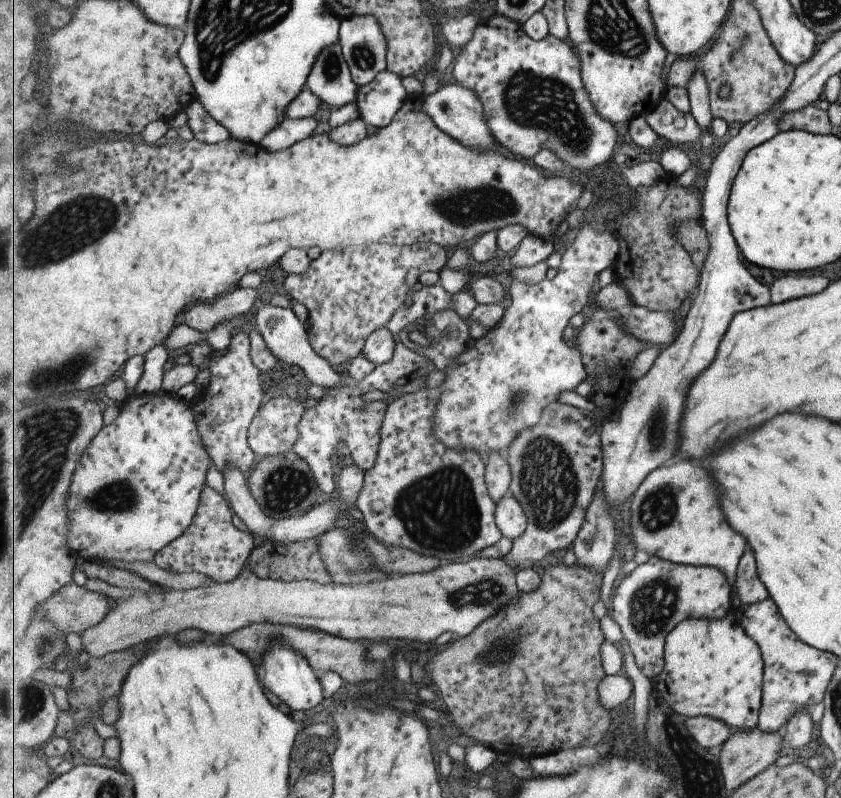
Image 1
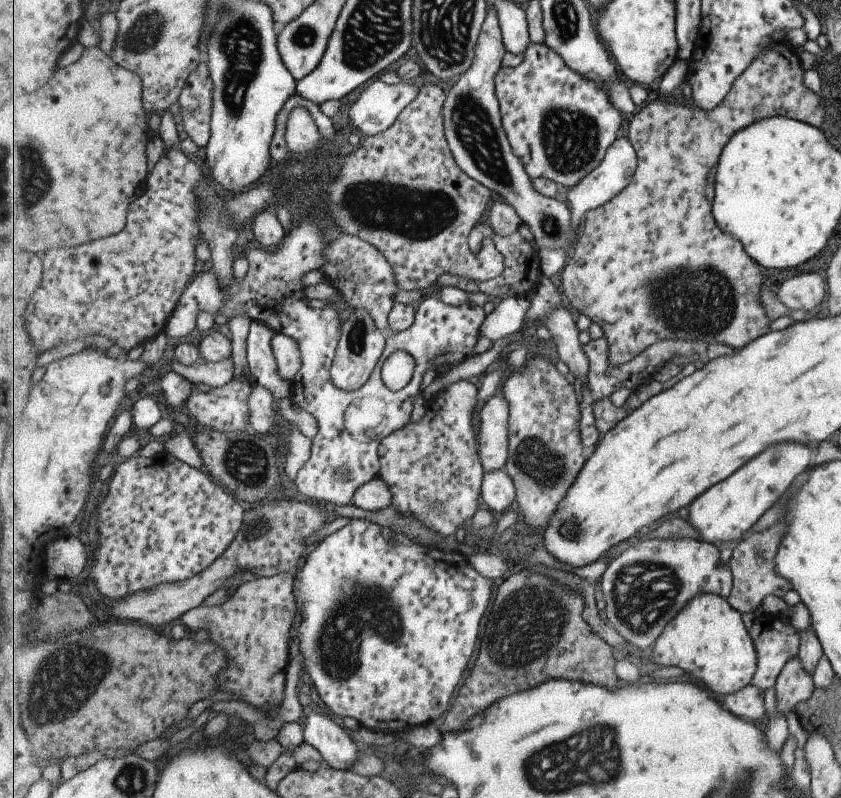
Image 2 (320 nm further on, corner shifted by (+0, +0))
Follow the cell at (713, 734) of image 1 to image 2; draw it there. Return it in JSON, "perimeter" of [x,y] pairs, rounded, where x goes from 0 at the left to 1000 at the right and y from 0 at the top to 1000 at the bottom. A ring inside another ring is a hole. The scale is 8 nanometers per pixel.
{"perimeter":[[[895,856],[876,867],[861,872],[859,882],[876,897],[891,904],[902,906],[912,897],[907,866]]]}

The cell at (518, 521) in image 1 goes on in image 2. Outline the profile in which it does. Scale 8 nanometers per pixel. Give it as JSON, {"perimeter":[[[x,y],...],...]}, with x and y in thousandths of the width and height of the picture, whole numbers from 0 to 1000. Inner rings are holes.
{"perimeter":[[[602,588],[579,591],[574,603],[574,627],[590,648],[616,623],[612,603]]]}

